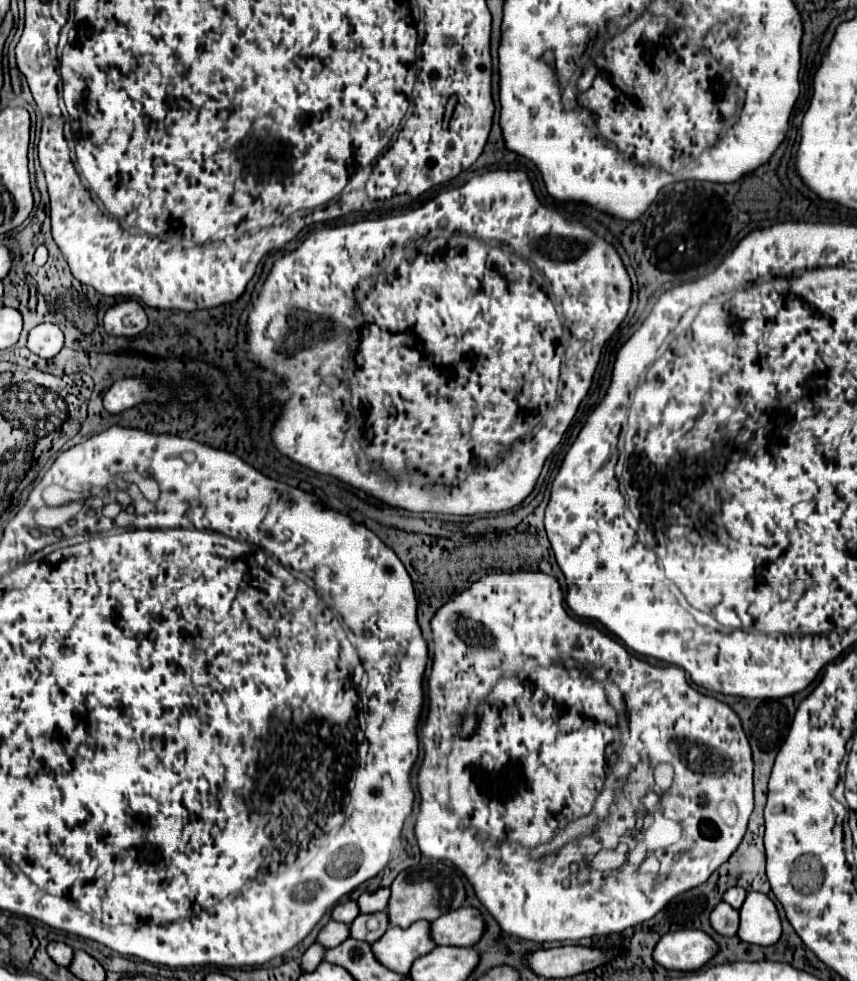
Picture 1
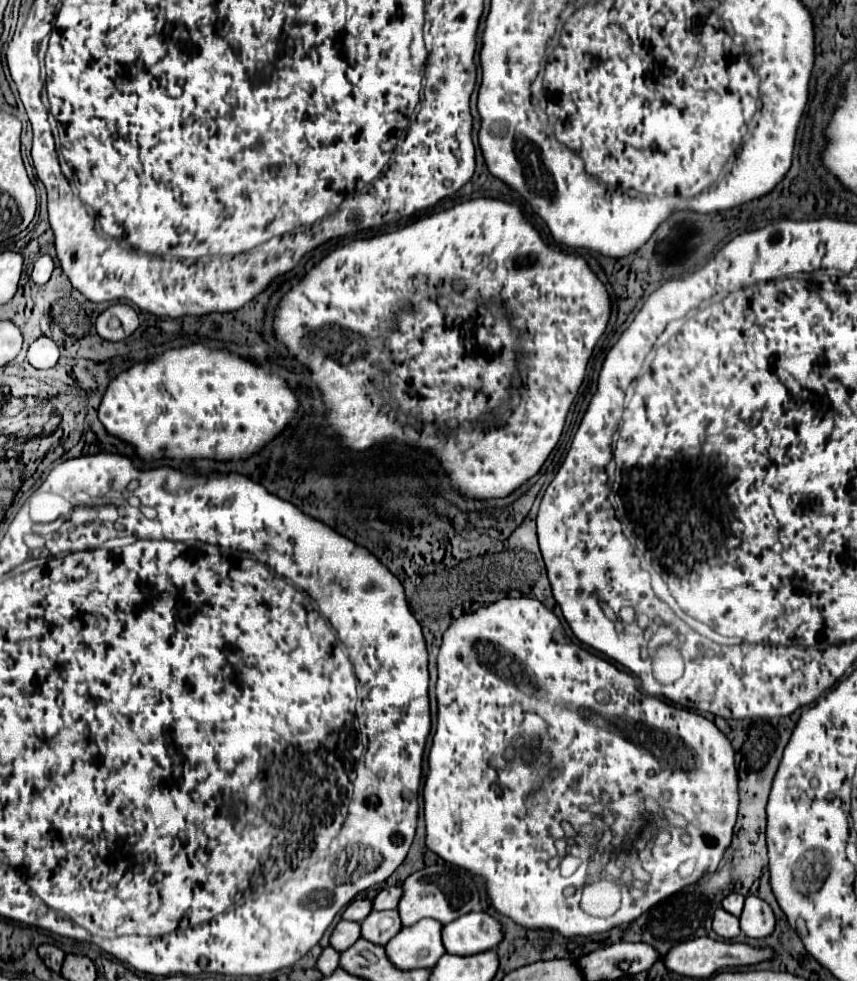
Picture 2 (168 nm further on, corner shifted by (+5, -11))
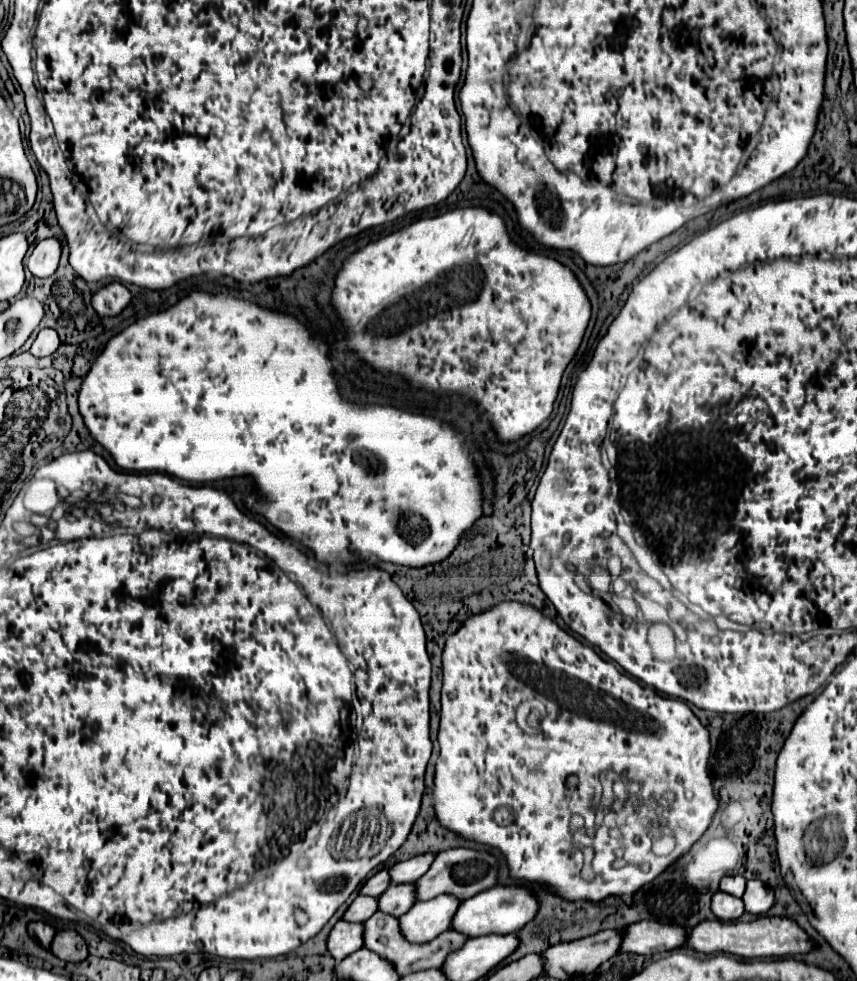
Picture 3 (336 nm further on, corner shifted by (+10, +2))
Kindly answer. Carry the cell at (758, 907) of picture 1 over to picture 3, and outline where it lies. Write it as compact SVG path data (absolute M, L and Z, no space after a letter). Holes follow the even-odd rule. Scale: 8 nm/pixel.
M748 880L742 900L744 900L746 912L758 916L758 914L766 914L770 910L770 906L774 904L774 892L760 880Z

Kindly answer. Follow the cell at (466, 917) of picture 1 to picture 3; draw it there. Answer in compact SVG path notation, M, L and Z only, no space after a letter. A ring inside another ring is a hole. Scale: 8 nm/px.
M494 886L490 890L484 890L464 902L460 902L454 918L452 918L452 930L476 938L486 934L512 934L516 928L522 928L528 920L532 920L532 914L536 914L536 898L530 888L526 886Z

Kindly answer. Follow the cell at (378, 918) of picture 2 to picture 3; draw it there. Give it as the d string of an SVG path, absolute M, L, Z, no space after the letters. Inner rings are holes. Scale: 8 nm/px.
M396 884L388 886L386 892L378 898L378 910L400 918L414 902L416 900L412 900L412 884Z

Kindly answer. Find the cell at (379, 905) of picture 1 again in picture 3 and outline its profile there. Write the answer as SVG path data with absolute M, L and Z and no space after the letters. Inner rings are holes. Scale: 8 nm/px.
M422 854L422 856L414 856L410 860L404 862L396 862L388 874L390 874L390 884L414 884L428 868L428 864L432 862L434 854Z

